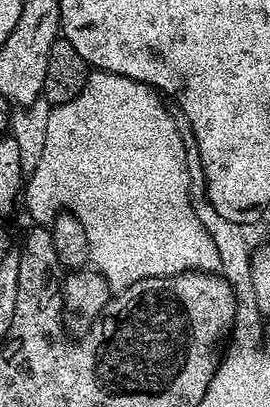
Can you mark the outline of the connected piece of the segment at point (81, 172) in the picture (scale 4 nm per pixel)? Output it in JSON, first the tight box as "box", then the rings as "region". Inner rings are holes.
{"box":[23,69,220,291],"region":[[[90,69],[87,80],[83,84],[83,92],[79,92],[79,96],[75,96],[75,100],[67,100],[67,104],[59,104],[58,106],[50,109],[49,115],[47,116],[47,140],[43,143],[43,156],[39,156],[39,164],[35,164],[35,168],[28,175],[27,181],[23,186],[23,206],[29,209],[29,214],[34,219],[32,220],[37,224],[49,224],[52,223],[53,219],[62,212],[68,212],[74,214],[79,220],[79,224],[83,224],[83,232],[87,232],[87,244],[89,245],[89,261],[98,270],[103,277],[109,281],[110,287],[114,291],[126,290],[131,284],[135,284],[139,280],[147,280],[148,278],[162,278],[163,276],[171,276],[172,274],[186,274],[188,270],[204,270],[206,272],[217,272],[220,271],[220,258],[219,251],[215,248],[214,240],[211,240],[211,236],[208,235],[207,228],[199,222],[199,217],[196,216],[196,210],[192,207],[192,194],[191,194],[191,180],[188,178],[187,170],[187,155],[184,151],[183,139],[179,136],[179,128],[176,127],[176,120],[171,110],[161,103],[162,95],[158,93],[154,87],[147,85],[145,82],[139,80],[131,80],[127,76],[119,76],[115,72],[107,72],[106,70],[95,70]]]}

